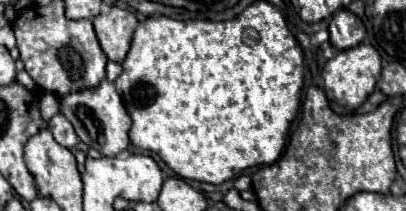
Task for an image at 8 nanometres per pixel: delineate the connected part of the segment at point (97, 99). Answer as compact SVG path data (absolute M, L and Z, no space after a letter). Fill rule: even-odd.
M105 78L95 88L85 88L85 90L69 92L69 94L61 96L59 108L61 108L61 114L73 124L79 140L85 142L89 148L95 148L103 156L117 156L123 150L127 150L127 146L129 146L127 134L131 128L131 118L111 80Z

